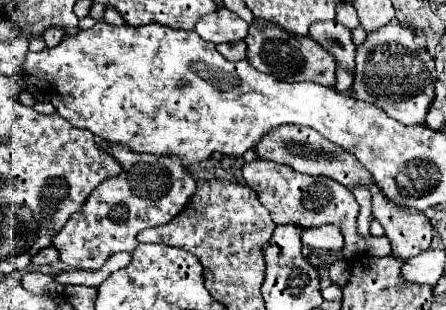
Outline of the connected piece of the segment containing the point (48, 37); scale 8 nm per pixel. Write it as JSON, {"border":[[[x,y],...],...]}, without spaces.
{"border":[[[53,28],[53,30],[47,30],[45,34],[43,34],[43,40],[45,40],[45,46],[47,48],[55,48],[61,40],[63,40],[63,30],[59,28]]]}

